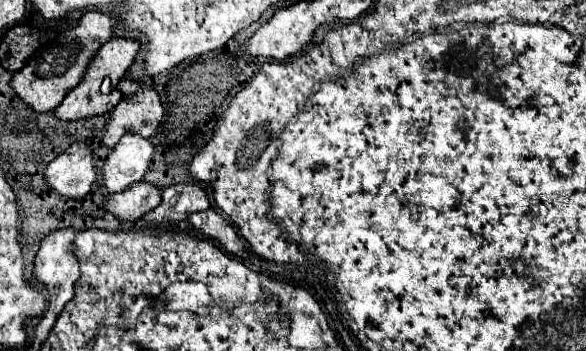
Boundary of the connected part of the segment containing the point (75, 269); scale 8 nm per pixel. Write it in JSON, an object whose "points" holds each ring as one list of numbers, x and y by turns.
{"points":[[61,229,61,231,53,231,49,235,45,235,45,239,41,241,41,247,37,251,35,257,35,279,45,287,47,291,47,311,55,311,55,319,59,317,59,313,63,311,63,307,73,299,73,287,79,279,79,263,73,255,69,255,73,251,73,237,77,235,75,229]]}

